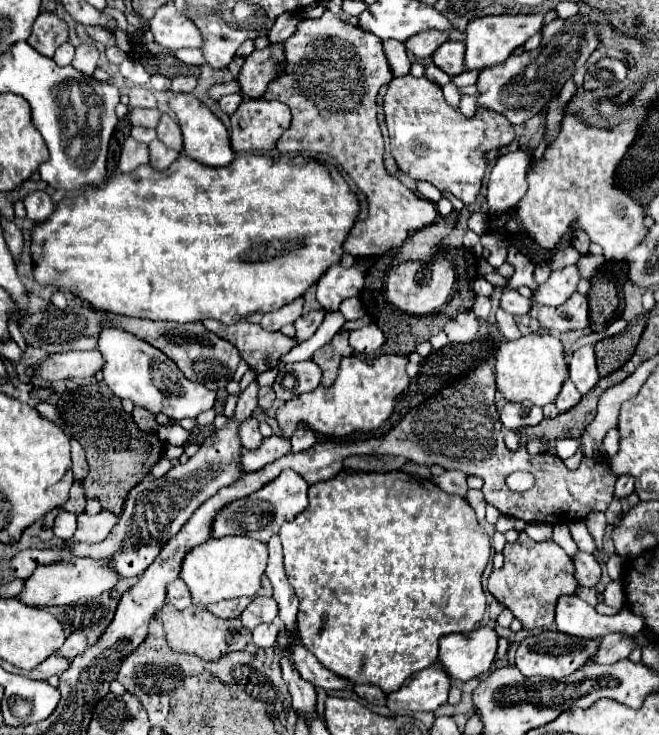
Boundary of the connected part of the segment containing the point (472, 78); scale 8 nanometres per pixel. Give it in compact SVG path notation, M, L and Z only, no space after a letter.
M464 70L460 76L456 76L456 78L452 78L452 82L456 84L456 86L472 86L472 84L476 84L478 82L478 74L480 74L480 70Z

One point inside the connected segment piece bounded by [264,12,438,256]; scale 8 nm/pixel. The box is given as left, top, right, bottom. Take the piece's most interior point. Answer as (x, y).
(334, 70)

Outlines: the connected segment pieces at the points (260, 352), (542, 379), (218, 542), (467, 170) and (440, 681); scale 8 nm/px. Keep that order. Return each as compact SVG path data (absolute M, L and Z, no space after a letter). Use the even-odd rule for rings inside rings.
M206 320L202 324L210 332L232 342L256 374L272 370L272 364L278 368L282 364L280 358L298 344L296 338L288 338L282 332L266 332L258 324L250 324L246 320L230 326L216 320Z
M544 332L528 334L520 340L506 342L496 352L496 386L508 402L530 400L536 406L546 406L556 402L564 382L568 380L568 358L562 342Z
M250 536L210 538L186 554L180 568L180 580L186 584L194 606L208 606L212 602L238 596L256 596L260 590L260 578L266 570L266 562L268 548L264 542L258 542Z
M410 74L394 78L388 84L384 114L390 132L392 156L398 168L414 182L428 182L440 192L454 194L466 206L476 202L480 194L482 178L488 166L486 154L498 146L510 144L516 138L514 126L506 116L478 106L476 114L468 118L460 112L460 108L450 108L446 104L438 84Z
M432 664L418 674L412 674L398 692L388 694L388 708L392 712L434 712L438 706L446 704L450 688L452 678L442 664Z

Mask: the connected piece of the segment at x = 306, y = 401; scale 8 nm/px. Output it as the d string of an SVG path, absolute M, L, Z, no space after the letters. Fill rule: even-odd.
M354 356L344 358L340 362L338 378L330 388L318 386L314 392L300 394L278 410L276 420L284 438L290 438L300 424L330 436L348 436L358 430L370 432L380 428L392 416L398 394L402 394L410 384L406 364L406 356L380 356L372 364Z

